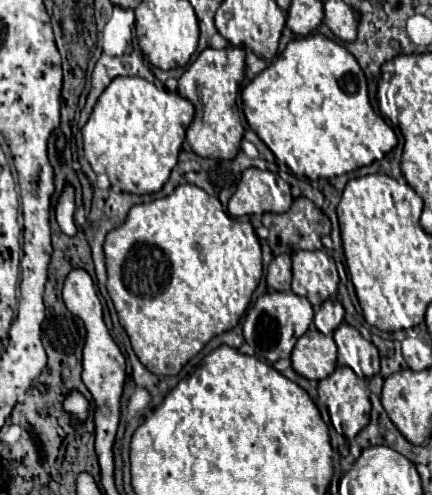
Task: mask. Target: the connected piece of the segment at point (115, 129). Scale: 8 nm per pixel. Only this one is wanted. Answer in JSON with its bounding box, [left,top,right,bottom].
[83,76,195,194]

